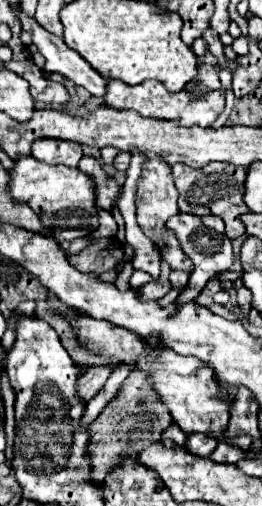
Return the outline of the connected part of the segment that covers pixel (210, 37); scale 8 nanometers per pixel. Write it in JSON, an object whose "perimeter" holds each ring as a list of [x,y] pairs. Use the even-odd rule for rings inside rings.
{"perimeter":[[[209,28],[202,37],[208,43],[208,51],[218,59],[218,65],[221,68],[227,68],[230,73],[233,73],[233,70],[238,67],[237,59],[227,60],[224,54],[224,45],[221,43],[219,35]]]}

